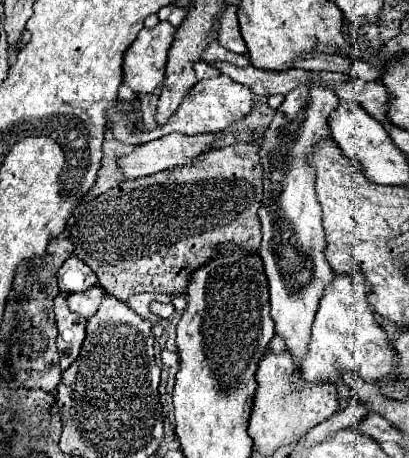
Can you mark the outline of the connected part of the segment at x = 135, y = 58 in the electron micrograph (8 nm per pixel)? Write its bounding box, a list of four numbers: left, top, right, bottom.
[124,21,176,93]

